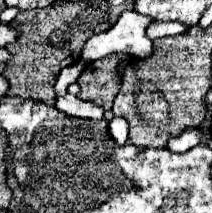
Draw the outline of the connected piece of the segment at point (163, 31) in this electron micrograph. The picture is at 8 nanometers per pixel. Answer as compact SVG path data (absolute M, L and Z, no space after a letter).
M177 21L175 22L153 22L147 28L146 34L152 41L165 37L173 36L183 33L187 30L187 27Z

